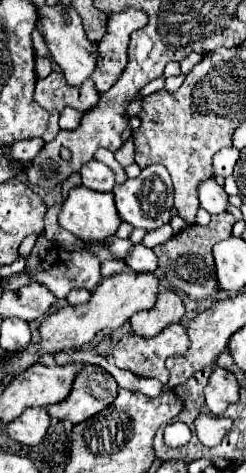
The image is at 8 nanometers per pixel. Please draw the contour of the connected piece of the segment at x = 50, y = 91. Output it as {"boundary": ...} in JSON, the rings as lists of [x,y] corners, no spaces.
{"boundary":[[[52,71],[46,79],[40,79],[36,83],[34,99],[50,113],[48,129],[42,135],[42,139],[52,141],[58,135],[58,117],[64,107],[88,111],[88,109],[92,109],[92,105],[96,105],[96,101],[100,97],[90,79],[84,81],[84,85],[70,87],[70,85],[66,85],[64,75],[60,75],[60,71]]]}

